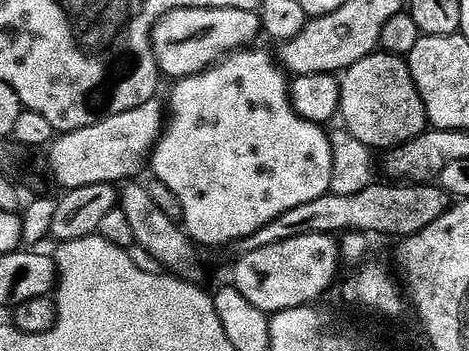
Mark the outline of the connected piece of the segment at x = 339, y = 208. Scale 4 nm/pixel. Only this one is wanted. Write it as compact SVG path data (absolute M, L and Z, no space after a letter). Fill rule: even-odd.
M372 181L364 189L347 195L327 193L320 197L312 197L312 201L304 201L301 205L292 205L292 209L284 209L280 217L272 217L266 225L260 225L256 233L244 237L240 241L242 251L260 249L264 245L272 245L276 241L284 241L284 237L296 237L300 233L338 233L344 231L364 231L378 235L394 235L405 237L430 225L450 207L452 196L434 181Z

